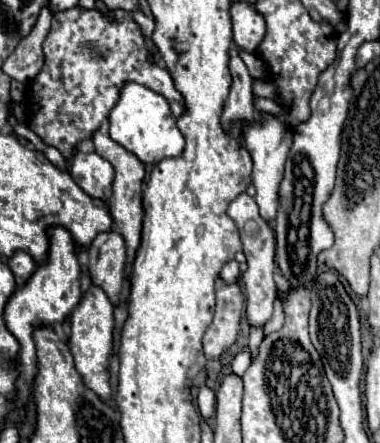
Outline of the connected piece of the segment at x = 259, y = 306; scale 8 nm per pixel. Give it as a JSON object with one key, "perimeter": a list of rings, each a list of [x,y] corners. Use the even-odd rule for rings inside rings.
{"perimeter":[[[242,192],[236,200],[230,202],[228,216],[236,222],[236,226],[240,230],[244,254],[246,254],[246,260],[248,260],[248,270],[242,274],[242,282],[244,282],[244,290],[246,290],[248,324],[250,326],[264,326],[272,316],[272,304],[274,304],[274,298],[276,298],[276,284],[272,280],[272,272],[276,268],[276,262],[274,262],[274,248],[276,248],[274,230],[258,214],[258,206],[256,206],[254,198],[250,198],[246,192]]]}

